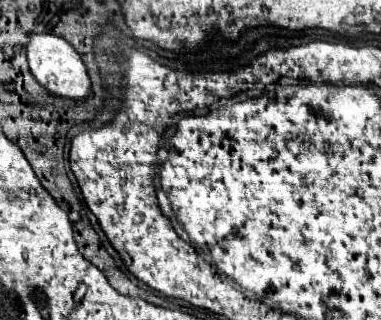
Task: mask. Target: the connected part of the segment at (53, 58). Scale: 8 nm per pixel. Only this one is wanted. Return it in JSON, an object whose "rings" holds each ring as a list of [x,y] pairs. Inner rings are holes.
{"rings":[[[34,35],[28,43],[28,67],[34,75],[34,79],[48,91],[48,93],[60,93],[64,99],[84,101],[90,95],[90,77],[84,67],[84,61],[76,49],[56,35]]]}

